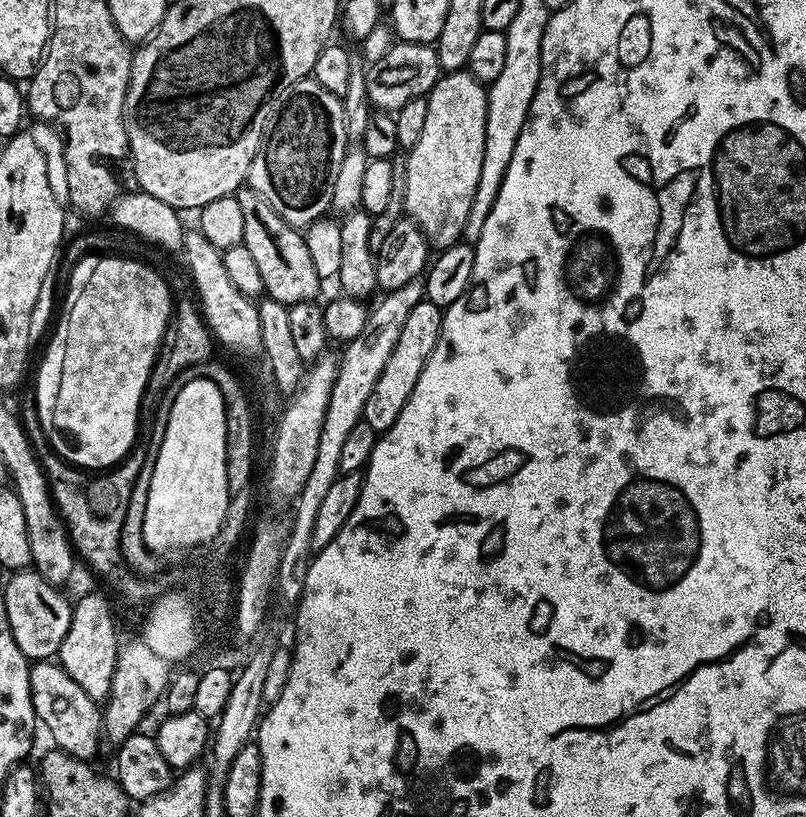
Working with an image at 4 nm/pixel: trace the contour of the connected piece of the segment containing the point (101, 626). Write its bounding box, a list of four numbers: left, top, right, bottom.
[58,592,120,702]

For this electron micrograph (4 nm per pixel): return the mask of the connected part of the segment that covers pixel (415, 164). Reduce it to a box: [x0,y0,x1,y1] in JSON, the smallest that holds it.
[403,70,488,250]

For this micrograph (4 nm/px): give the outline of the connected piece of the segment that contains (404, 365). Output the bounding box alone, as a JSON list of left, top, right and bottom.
[362,298,444,434]

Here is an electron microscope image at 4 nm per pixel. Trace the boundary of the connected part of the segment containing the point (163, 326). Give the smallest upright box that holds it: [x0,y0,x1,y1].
[34,254,174,470]

